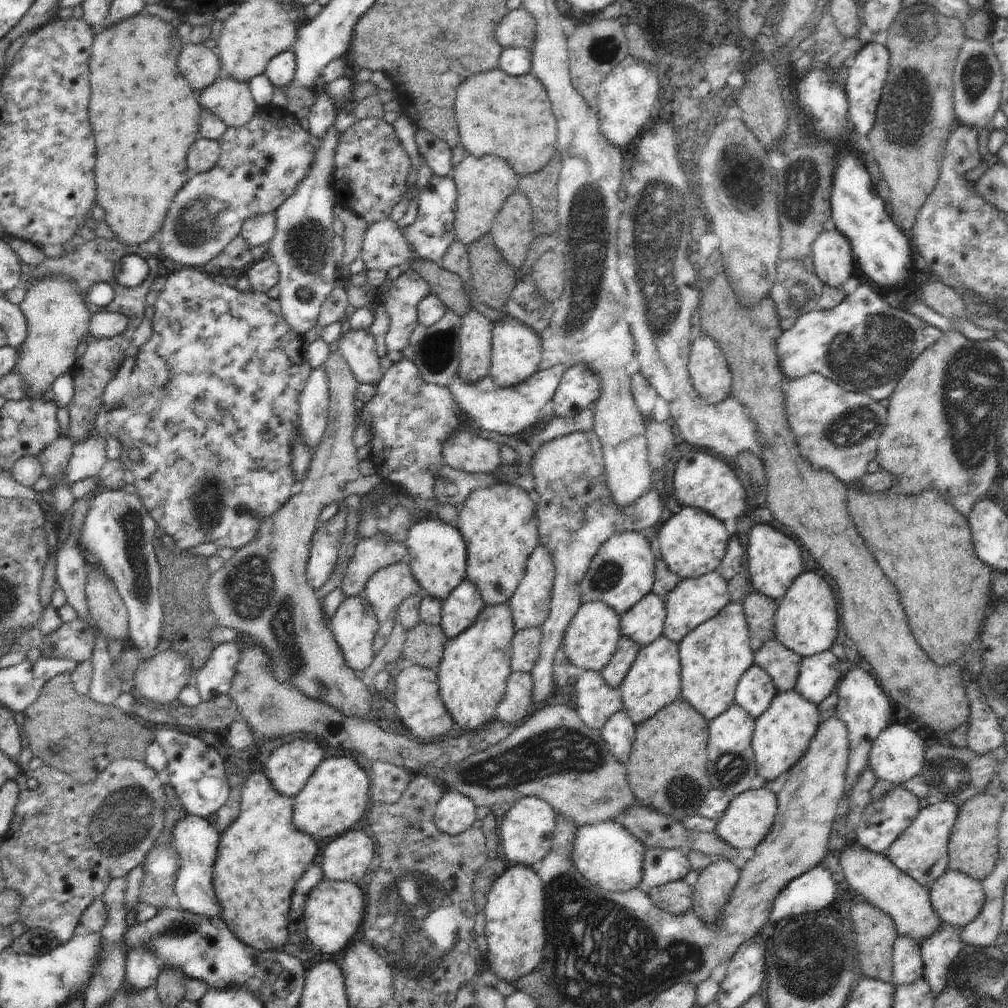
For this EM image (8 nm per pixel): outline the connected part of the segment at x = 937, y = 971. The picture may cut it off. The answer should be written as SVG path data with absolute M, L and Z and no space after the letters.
M941 924L932 936L920 944L924 963L923 977L936 997L946 988L950 967L965 947L961 939L962 931L962 927Z

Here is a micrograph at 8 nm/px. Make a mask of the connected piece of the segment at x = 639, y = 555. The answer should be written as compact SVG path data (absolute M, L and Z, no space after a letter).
M625 532L611 536L598 549L580 583L581 604L602 601L622 616L639 600L653 592L655 583L655 559L650 541L640 533Z

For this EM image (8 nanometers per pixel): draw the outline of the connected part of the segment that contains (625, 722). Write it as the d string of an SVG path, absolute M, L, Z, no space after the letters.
M626 711L614 713L601 728L601 736L608 745L608 750L621 762L626 764L635 739L636 725Z

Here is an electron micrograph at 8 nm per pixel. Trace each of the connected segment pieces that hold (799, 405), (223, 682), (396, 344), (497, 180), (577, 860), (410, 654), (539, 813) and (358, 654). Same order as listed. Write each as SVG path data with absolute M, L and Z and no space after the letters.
M812 373L784 384L784 408L788 416L788 424L796 434L796 444L804 460L812 464L816 470L830 470L838 480L850 484L866 472L866 466L874 460L880 435L883 433L887 408L864 393L855 393L838 386L825 376Z
M237 640L218 645L208 660L194 672L194 681L202 701L214 700L220 694L229 692L241 651Z
M409 268L394 279L381 296L390 318L386 334L387 355L397 363L404 358L413 330L419 325L417 304L430 294L427 280L414 268Z
M467 155L459 165L453 167L451 175L457 184L457 209L453 224L455 236L464 246L470 246L491 232L493 220L506 199L518 190L520 176L506 160L496 155L486 155L479 159Z
M615 819L577 828L573 842L571 861L574 868L594 886L609 893L625 893L635 889L643 877L643 860L647 846L632 836Z
M419 622L406 635L402 651L402 668L420 665L430 670L437 670L443 657L444 647L448 642L441 625L429 625Z
M540 797L523 798L515 805L500 811L502 824L500 824L499 837L506 860L527 867L542 860L553 847L556 814L553 806Z
M362 595L346 597L328 625L342 649L345 663L354 671L365 671L376 655L373 642L379 629L372 605Z

